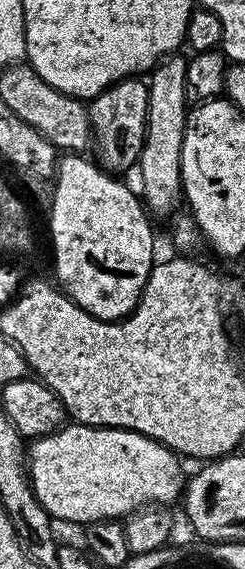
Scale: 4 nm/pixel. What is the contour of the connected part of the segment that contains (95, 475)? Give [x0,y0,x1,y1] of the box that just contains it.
[28,422,183,525]

